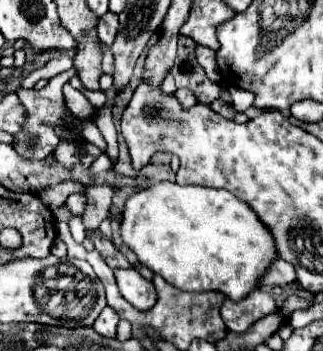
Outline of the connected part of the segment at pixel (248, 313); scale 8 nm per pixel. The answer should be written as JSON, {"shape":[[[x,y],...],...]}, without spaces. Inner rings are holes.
{"shape":[[[254,290],[248,298],[244,298],[240,302],[224,300],[224,304],[220,308],[226,328],[230,332],[238,332],[238,334],[246,332],[260,318],[264,318],[268,314],[276,314],[276,312],[278,312],[278,306],[276,306],[272,294],[268,294],[264,290]]]}

